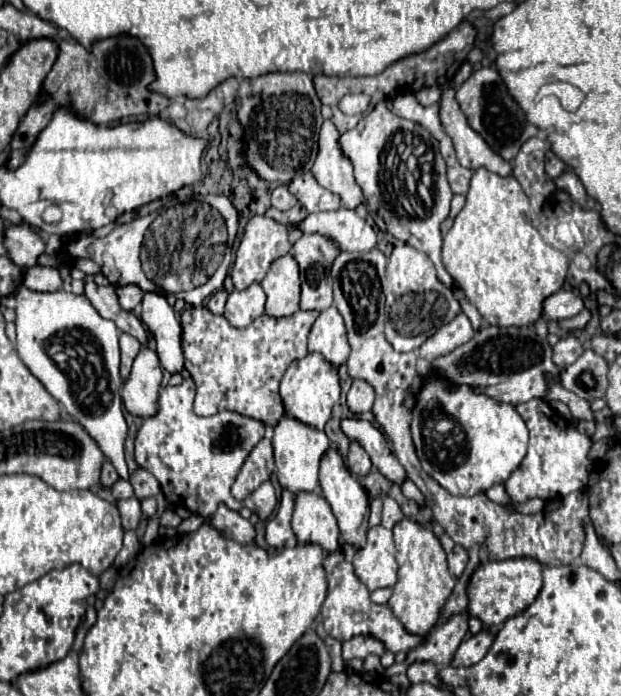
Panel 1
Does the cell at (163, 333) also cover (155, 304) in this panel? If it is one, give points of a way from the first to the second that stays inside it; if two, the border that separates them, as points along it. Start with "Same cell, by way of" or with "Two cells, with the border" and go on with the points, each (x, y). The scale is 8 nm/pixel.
Same cell, by way of (163, 319)

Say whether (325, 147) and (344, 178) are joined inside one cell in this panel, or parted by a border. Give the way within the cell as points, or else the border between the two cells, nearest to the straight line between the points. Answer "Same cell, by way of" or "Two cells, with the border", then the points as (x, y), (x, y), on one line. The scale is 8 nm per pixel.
Same cell, by way of (328, 161)

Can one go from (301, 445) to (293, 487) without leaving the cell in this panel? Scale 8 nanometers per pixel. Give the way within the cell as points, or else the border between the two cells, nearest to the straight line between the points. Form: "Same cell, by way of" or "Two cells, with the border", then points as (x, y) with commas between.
Same cell, by way of (299, 466)

